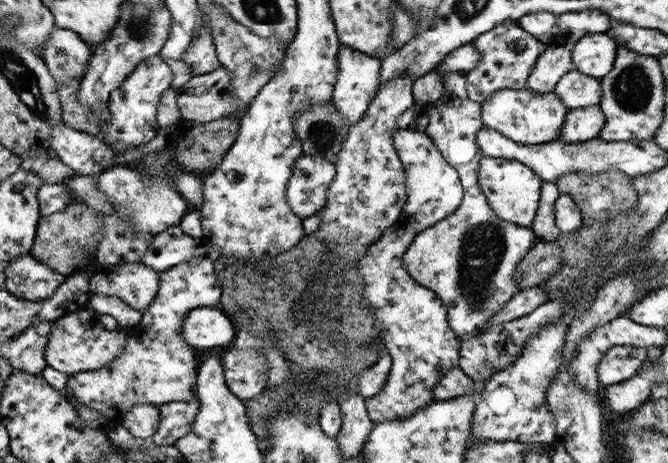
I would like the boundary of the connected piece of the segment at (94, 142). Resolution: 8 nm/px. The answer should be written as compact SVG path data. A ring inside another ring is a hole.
M64 122L50 131L51 148L78 175L95 175L114 166L116 152L95 136L76 131Z

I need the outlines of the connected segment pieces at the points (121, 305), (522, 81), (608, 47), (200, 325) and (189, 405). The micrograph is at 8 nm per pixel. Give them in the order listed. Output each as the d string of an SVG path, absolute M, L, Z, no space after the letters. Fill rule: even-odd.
M92 294L86 310L94 311L100 316L102 314L113 316L122 330L138 325L142 318L142 312L114 296Z
M513 19L506 20L498 27L477 36L473 40L473 45L482 58L478 61L478 66L474 66L470 72L463 75L466 77L468 99L480 104L486 102L494 92L504 90L504 88L526 89L533 66L546 47L535 36L522 30Z
M607 33L583 36L571 49L576 71L601 80L614 68L618 47L618 42Z
M198 307L182 323L181 336L194 349L231 346L238 326L221 309Z
M192 397L187 401L174 401L161 404L160 426L156 434L151 436L154 444L160 446L172 446L179 438L190 432L201 402L198 397Z

